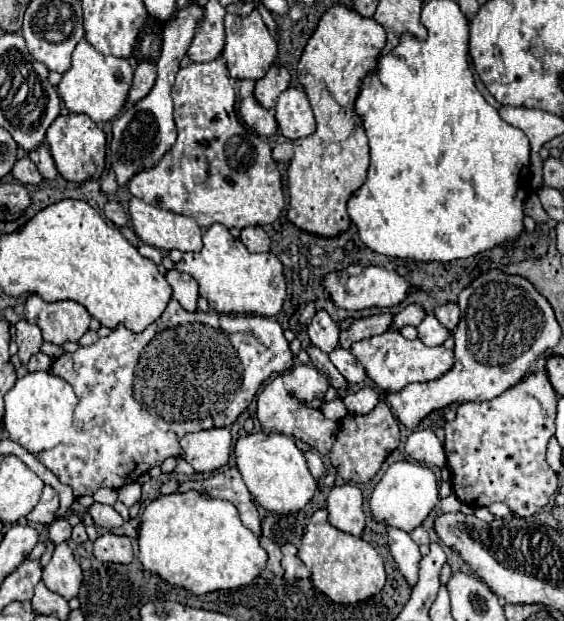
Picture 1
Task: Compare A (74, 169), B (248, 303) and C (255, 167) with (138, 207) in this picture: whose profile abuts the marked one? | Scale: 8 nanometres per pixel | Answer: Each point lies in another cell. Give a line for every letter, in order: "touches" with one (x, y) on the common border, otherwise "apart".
A: apart
B: touches (202, 245)
C: touches (170, 211)

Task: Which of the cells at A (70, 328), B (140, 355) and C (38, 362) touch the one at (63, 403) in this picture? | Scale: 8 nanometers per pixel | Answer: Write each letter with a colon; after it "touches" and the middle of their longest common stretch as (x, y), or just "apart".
A: apart
B: touches (73, 410)
C: touches (39, 370)

